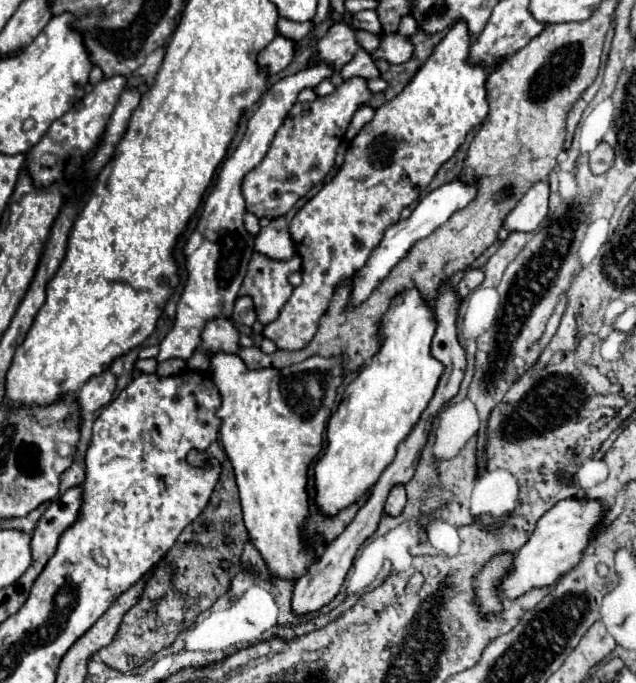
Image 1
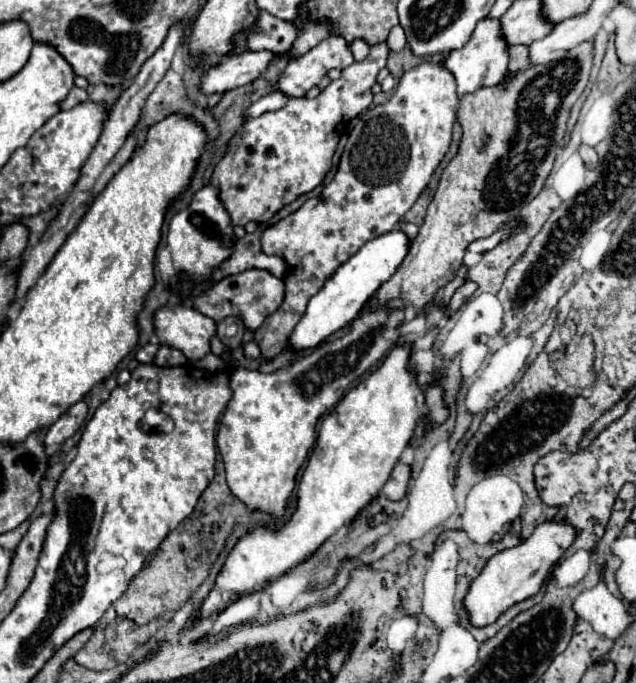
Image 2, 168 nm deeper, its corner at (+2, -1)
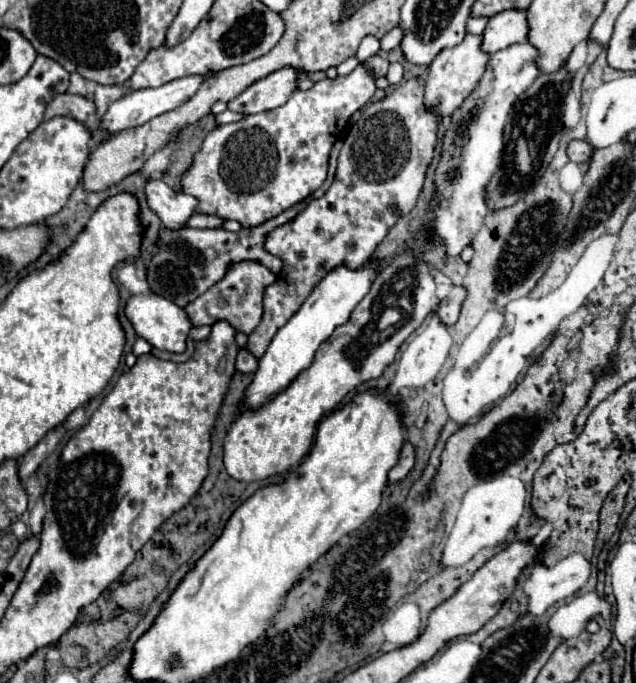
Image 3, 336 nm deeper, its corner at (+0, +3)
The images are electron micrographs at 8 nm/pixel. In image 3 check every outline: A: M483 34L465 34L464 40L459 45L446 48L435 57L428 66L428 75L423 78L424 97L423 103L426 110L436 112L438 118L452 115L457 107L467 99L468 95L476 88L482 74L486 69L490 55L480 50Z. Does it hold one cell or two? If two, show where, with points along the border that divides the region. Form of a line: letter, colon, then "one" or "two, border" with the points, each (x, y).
A: one

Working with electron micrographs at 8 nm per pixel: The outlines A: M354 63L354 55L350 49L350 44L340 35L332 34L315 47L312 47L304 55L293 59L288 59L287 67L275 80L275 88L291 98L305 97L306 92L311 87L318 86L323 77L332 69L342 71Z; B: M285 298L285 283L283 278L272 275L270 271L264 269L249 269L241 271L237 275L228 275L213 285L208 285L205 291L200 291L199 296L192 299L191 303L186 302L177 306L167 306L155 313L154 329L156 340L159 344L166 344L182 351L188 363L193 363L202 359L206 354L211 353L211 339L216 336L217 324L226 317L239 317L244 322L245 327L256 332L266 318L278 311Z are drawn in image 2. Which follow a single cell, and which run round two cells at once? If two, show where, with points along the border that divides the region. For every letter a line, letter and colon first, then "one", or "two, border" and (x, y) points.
A: one
B: two, border (191, 302), (197, 310), (206, 314), (217, 323)

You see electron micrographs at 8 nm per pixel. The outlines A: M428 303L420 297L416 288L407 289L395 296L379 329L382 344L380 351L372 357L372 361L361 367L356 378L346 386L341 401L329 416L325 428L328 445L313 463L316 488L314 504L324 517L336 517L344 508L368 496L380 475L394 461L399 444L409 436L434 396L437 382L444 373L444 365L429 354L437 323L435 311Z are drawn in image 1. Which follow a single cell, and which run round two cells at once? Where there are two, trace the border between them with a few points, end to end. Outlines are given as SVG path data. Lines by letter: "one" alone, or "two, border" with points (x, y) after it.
A: one

